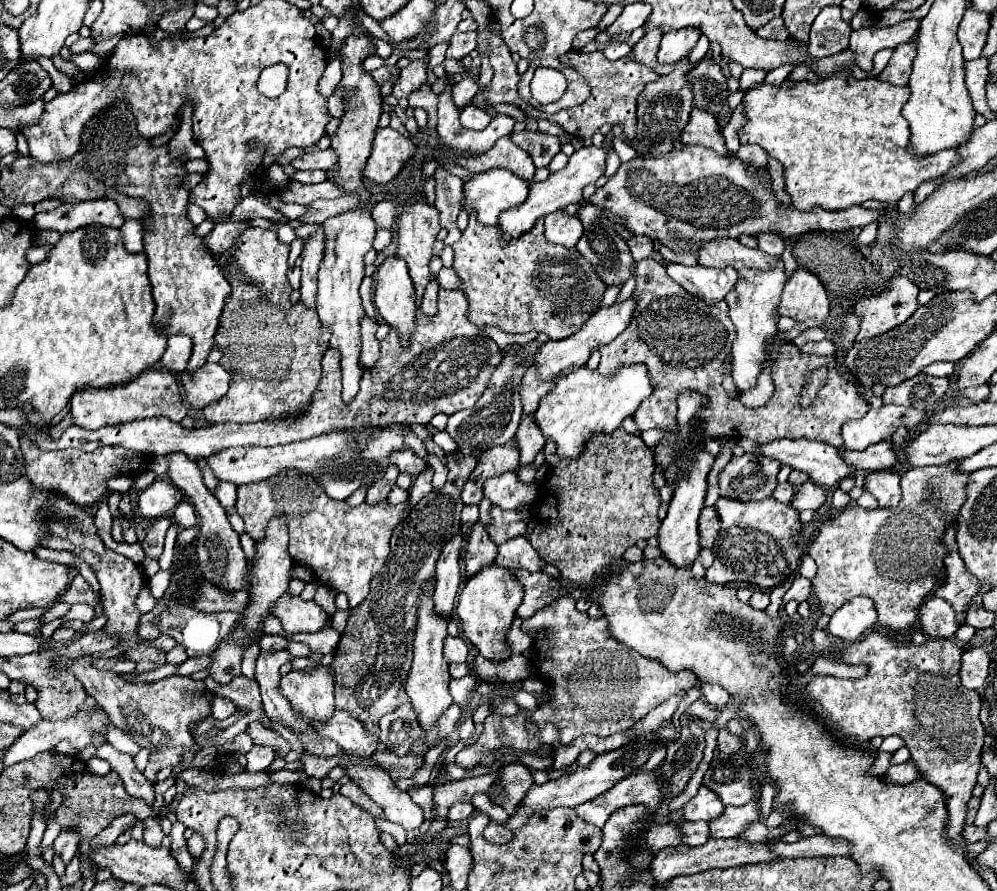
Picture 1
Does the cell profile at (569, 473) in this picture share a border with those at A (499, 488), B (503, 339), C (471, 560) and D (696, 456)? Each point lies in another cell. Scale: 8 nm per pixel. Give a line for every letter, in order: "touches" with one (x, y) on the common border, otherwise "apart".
A: touches (503, 508)
B: apart
C: touches (490, 536)
D: touches (653, 458)

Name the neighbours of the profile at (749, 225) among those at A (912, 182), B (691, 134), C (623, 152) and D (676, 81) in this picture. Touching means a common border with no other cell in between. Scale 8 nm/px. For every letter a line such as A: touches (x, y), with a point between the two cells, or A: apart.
A: touches (824, 208)
B: touches (708, 148)
C: touches (629, 160)
D: touches (656, 157)

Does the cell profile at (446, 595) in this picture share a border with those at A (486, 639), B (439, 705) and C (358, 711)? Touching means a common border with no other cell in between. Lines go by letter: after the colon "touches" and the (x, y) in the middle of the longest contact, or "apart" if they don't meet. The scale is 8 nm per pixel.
A: touches (458, 592)
B: touches (433, 605)
C: touches (440, 553)

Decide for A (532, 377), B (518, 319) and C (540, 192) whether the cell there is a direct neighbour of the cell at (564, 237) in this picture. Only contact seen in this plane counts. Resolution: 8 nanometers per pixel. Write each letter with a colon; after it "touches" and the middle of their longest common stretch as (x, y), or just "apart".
A: apart
B: touches (551, 242)
C: touches (553, 212)

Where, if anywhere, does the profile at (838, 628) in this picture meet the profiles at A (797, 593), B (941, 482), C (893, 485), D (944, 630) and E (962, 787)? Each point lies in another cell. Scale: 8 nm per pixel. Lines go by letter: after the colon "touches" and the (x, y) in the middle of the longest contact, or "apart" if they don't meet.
A: apart
B: touches (864, 596)
C: apart
D: apart
E: touches (860, 638)

